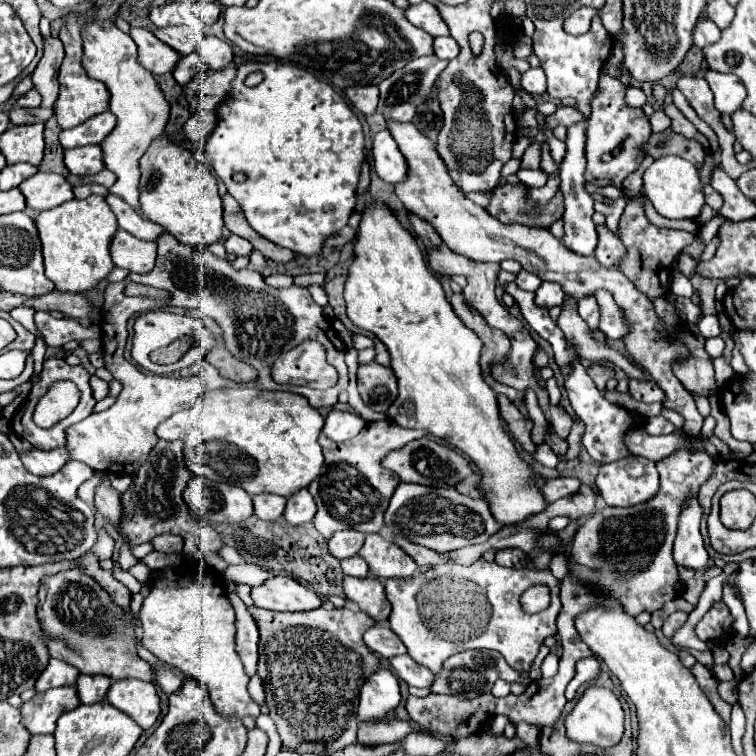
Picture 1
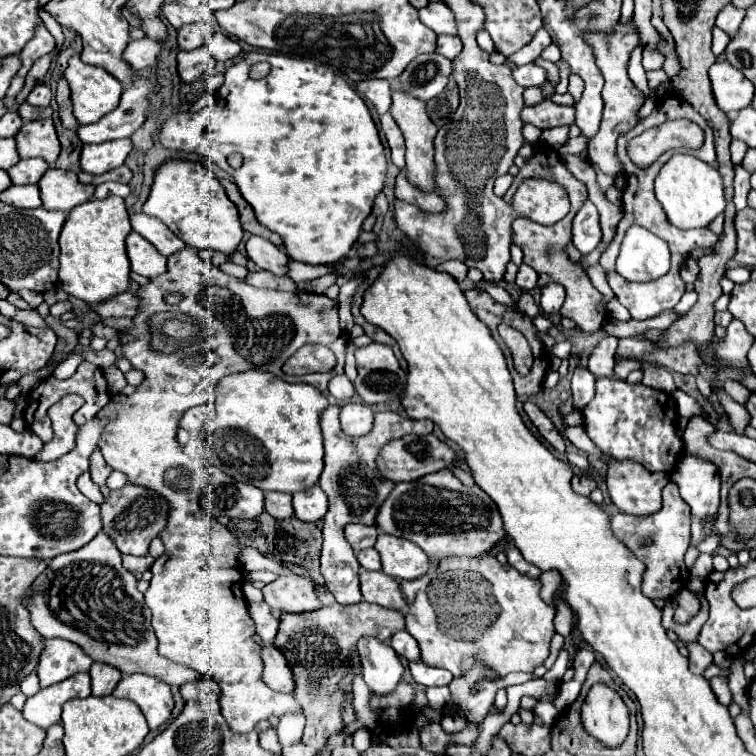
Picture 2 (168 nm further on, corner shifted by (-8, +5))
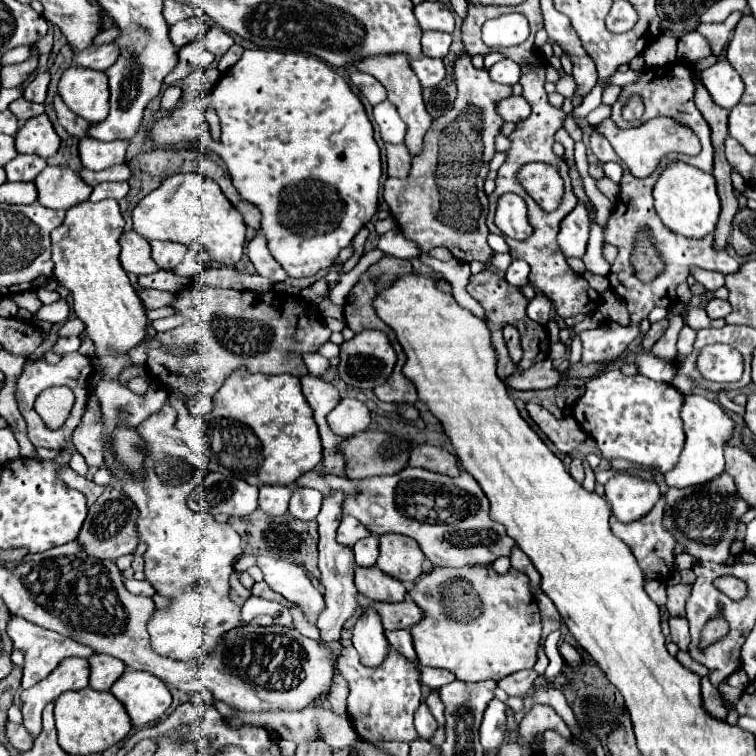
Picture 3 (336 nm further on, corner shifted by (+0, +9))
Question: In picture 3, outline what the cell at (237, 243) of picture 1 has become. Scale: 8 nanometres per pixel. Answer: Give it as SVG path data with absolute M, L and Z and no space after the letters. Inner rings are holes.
M258 233L254 239L250 239L250 243L248 243L248 257L250 257L252 265L256 267L256 271L262 277L266 277L266 279L270 279L274 283L286 281L288 273L284 273L280 263L272 259L272 255L270 255L270 251L266 247L266 239L264 239L262 233Z

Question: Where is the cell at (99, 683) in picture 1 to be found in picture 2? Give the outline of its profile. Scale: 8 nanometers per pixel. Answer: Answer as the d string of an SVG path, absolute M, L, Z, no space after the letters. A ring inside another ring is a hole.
M94 663L90 669L92 677L92 695L110 695L118 681L122 679L122 673L108 665L108 663Z

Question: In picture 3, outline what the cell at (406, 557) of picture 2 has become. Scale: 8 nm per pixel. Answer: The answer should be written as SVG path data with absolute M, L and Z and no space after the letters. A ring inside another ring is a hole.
M384 533L378 537L380 557L376 567L398 581L416 581L422 575L424 553L412 537Z

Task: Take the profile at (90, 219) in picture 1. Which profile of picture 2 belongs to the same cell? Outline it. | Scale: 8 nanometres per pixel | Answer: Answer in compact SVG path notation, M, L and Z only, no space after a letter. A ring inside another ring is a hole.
M108 197L104 201L92 199L92 201L78 205L76 209L72 209L68 213L68 221L64 223L64 229L60 233L60 249L62 249L62 255L60 255L60 287L68 295L82 299L88 305L104 303L112 295L124 293L130 285L130 261L126 255L126 247L124 247L124 239L128 237L130 231L132 231L132 225L128 219L128 211L124 207L124 199L120 199L120 197Z

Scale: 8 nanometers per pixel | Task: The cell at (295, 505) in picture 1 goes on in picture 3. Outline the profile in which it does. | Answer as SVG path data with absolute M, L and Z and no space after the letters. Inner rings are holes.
M294 487L292 499L290 499L290 515L302 521L316 519L322 503L322 493L308 487Z

